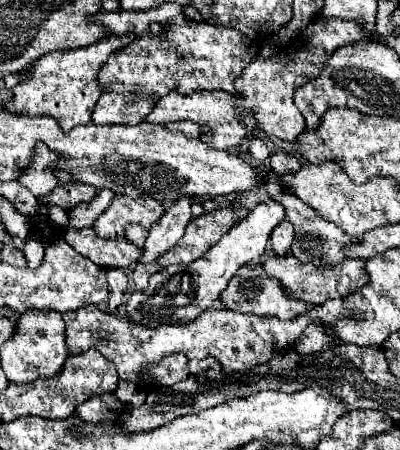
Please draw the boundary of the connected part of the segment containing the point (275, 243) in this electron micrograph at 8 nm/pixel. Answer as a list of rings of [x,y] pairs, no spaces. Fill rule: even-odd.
[[[283,221],[281,225],[277,225],[277,229],[273,229],[271,233],[271,249],[275,255],[283,257],[289,253],[293,241],[293,225],[289,221]]]

